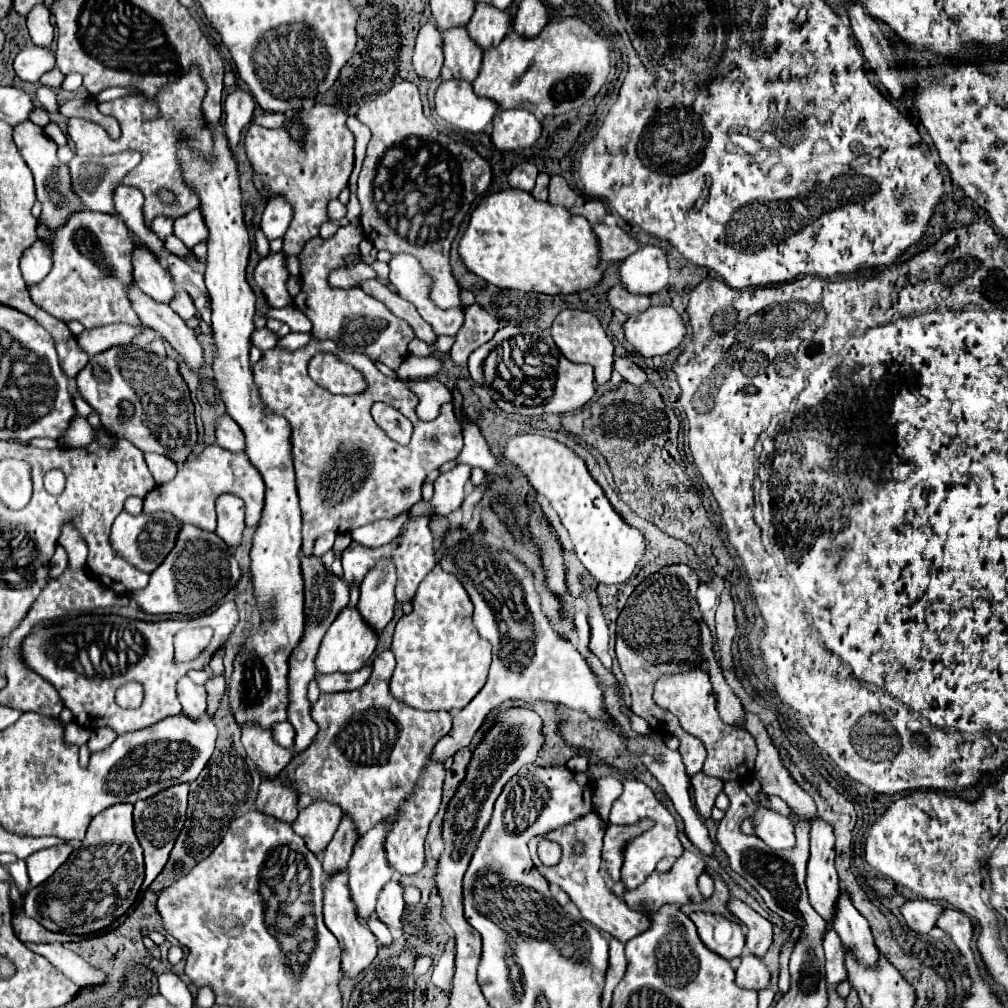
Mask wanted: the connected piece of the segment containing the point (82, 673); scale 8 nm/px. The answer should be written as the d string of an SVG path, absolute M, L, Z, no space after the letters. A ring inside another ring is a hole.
M233 601L223 603L211 615L179 621L167 619L159 623L147 623L137 619L125 619L117 615L81 615L73 621L63 621L51 629L37 631L23 643L23 657L31 669L35 669L43 679L53 683L59 691L63 703L75 715L81 727L113 727L122 735L129 731L145 729L167 715L179 715L181 703L177 699L175 685L189 669L205 669L211 657L221 651L239 621L237 605ZM209 625L215 635L209 649L193 663L177 665L173 659L173 637L185 627L205 627ZM139 681L145 689L147 709L123 709L115 702L115 692L119 683Z

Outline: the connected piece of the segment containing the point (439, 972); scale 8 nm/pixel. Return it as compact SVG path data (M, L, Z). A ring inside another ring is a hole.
M453 939L449 941L449 947L445 949L445 953L441 955L439 963L433 967L433 975L431 975L431 981L439 987L439 989L449 989L449 983L451 983L451 977L453 977L453 963L455 959L455 951L453 951Z

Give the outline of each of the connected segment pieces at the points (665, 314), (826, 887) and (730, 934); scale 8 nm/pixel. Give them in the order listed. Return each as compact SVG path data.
M649 307L639 315L631 315L623 325L627 341L643 355L667 355L677 349L687 331L681 315L673 307Z
M821 817L811 819L811 857L807 863L807 893L811 907L833 921L839 897L839 879L835 871L835 835L833 827Z
M701 911L691 913L689 919L695 923L699 939L707 949L721 955L727 961L741 955L745 945L745 935L739 923L733 923L721 915L701 913Z

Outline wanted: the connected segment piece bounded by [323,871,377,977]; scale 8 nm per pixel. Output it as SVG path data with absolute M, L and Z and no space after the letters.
M339 871L331 877L325 879L323 883L323 915L325 915L325 925L327 929L337 937L341 949L343 949L343 959L341 967L343 973L349 977L355 977L363 971L363 967L369 967L371 961L377 955L377 939L369 931L369 927L355 915L355 903L351 903L351 893L347 887L347 871Z

